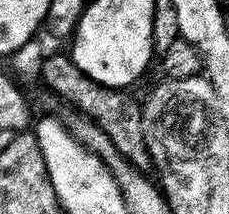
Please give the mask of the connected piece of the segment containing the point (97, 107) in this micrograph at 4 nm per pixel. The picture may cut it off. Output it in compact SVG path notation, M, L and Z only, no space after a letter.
M51 55L41 65L41 77L44 83L63 100L71 103L80 114L96 122L111 139L113 146L126 161L132 163L141 172L152 170L152 161L143 135L141 105L126 90L107 88L95 83L88 75L78 69L70 56Z

